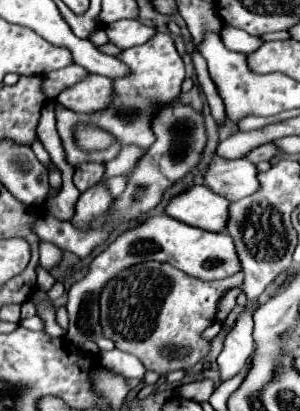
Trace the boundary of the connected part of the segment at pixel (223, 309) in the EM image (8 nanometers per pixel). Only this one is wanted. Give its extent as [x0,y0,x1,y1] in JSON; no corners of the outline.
[218,288,242,322]

